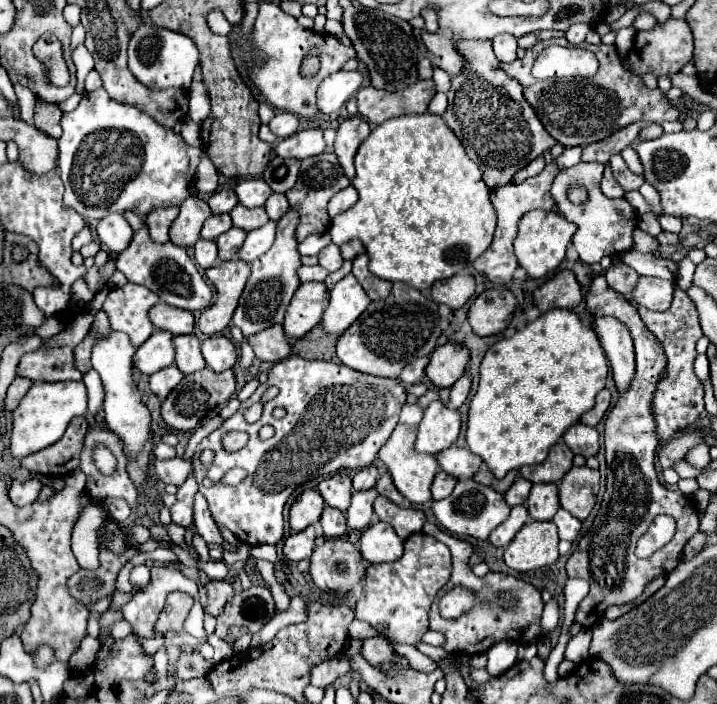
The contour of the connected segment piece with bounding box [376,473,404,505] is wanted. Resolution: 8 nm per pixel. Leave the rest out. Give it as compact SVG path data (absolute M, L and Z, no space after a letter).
M382 473L382 477L380 477L378 483L376 483L376 491L378 491L380 495L388 497L388 499L390 499L392 503L396 503L396 505L402 505L402 501L404 501L404 497L402 497L402 495L398 493L398 489L394 487L390 473Z

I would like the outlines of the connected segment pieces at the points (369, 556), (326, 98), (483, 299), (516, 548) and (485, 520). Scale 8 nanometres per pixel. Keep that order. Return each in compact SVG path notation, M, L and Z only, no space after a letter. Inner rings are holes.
M374 523L362 531L360 553L368 563L392 563L402 557L402 539L388 523Z
M338 71L328 75L318 87L318 109L320 113L336 113L362 85L362 75L358 71Z
M490 287L470 303L468 323L472 325L472 331L480 337L498 335L508 327L514 309L516 297L512 291Z
M532 521L516 533L504 551L504 563L514 571L532 571L558 559L558 529L552 521Z
M458 481L458 485L454 487L450 497L432 503L432 511L438 519L438 523L442 527L446 527L450 533L470 535L480 541L488 539L492 529L496 529L510 515L510 507L506 505L502 493L498 493L486 485L480 485L476 481Z

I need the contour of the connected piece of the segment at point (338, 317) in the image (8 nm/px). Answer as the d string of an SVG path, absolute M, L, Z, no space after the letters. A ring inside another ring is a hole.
M350 273L330 291L330 303L322 315L322 327L326 333L342 335L370 305L362 285Z

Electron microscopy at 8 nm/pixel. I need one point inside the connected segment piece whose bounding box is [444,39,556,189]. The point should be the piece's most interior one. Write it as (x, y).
(486, 110)

